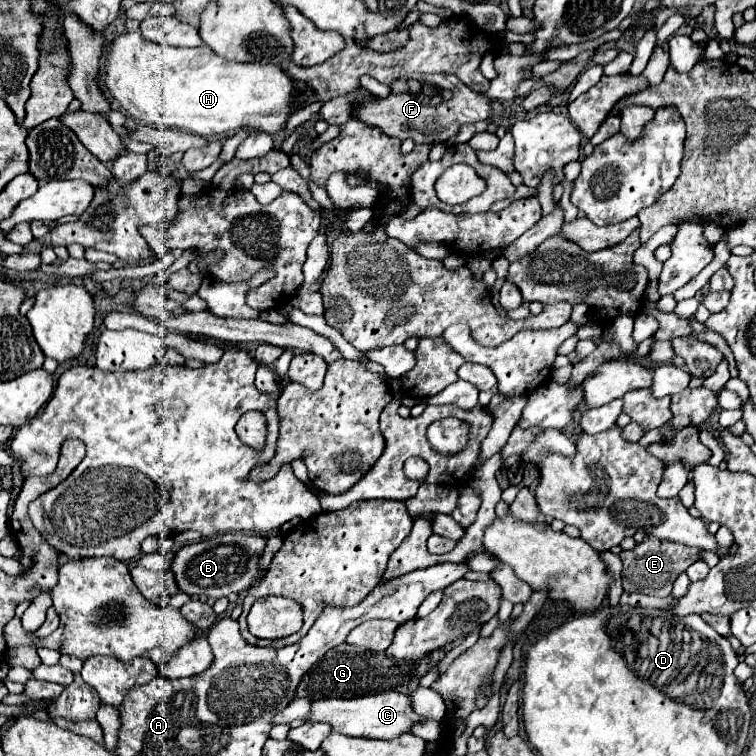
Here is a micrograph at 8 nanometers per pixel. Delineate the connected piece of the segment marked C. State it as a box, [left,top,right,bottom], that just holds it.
[309,691,427,739]

